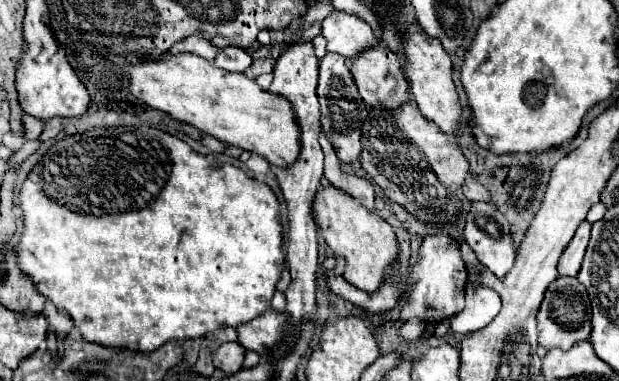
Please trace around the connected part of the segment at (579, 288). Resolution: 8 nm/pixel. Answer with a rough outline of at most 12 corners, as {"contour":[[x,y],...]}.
{"contour":[[557,278],[537,314],[539,344],[569,350],[591,334],[577,278]]}

